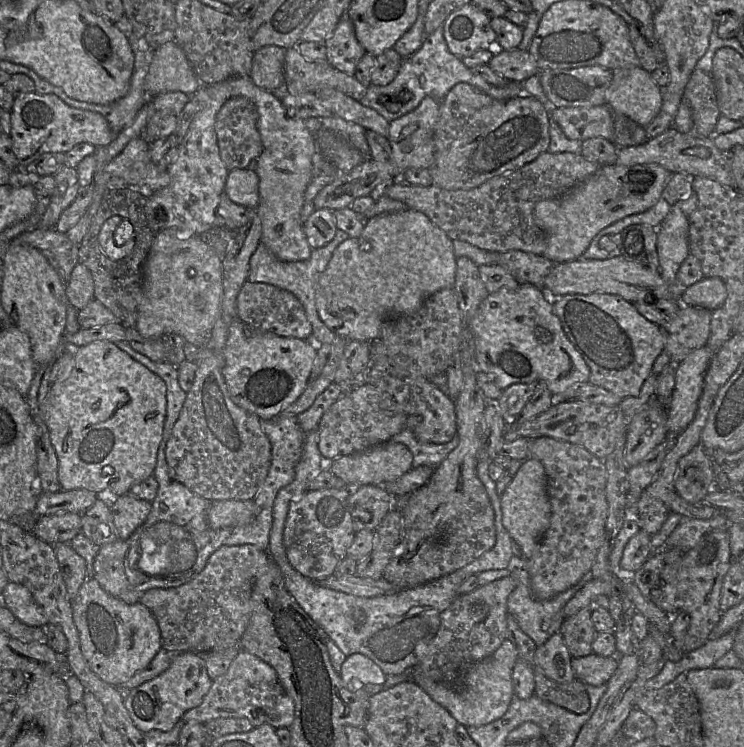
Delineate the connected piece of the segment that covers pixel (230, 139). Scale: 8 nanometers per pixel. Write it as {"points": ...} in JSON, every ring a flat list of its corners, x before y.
{"points":[[244,96,230,98,219,110,216,116,215,132,220,157,229,171,253,167,255,160,264,151,257,128,258,117,256,105]]}

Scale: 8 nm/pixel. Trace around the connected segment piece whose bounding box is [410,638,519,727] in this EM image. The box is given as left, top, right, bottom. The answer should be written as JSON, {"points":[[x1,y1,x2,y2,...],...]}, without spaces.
{"points":[[506,638,489,657,476,662,468,670,464,681,456,688,430,678,418,664,410,669,410,679,419,685,435,702,444,707,464,727,483,726,501,718,514,696,512,672,519,659,514,644]]}

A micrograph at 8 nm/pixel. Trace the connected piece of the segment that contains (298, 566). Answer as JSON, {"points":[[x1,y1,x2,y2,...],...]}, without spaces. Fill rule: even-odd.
{"points":[[351,489,309,490,300,499,291,503,283,531,283,544,290,565,304,577,317,582,333,575,340,562,347,557,353,543,355,530,348,510]]}

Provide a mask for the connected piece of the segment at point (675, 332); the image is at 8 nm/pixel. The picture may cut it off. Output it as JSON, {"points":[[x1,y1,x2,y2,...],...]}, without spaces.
{"points":[[681,306,676,316,666,325,663,331,666,336,664,351,670,357,670,362,682,362,693,350,705,346,710,335,711,310,695,307]]}

